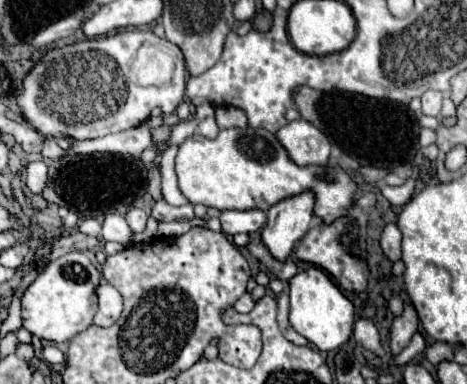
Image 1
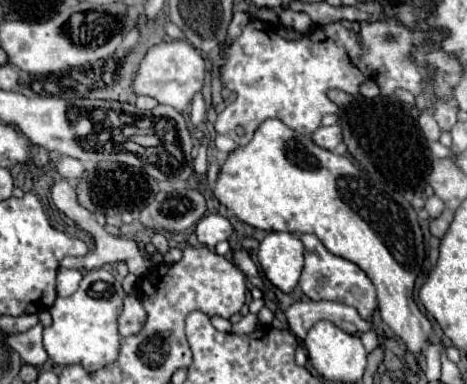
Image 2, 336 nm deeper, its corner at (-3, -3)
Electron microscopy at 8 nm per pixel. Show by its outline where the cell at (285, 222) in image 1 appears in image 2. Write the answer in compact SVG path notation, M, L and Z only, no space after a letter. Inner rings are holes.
M269 232L259 244L259 264L267 280L283 292L291 292L303 268L303 244L293 232Z

